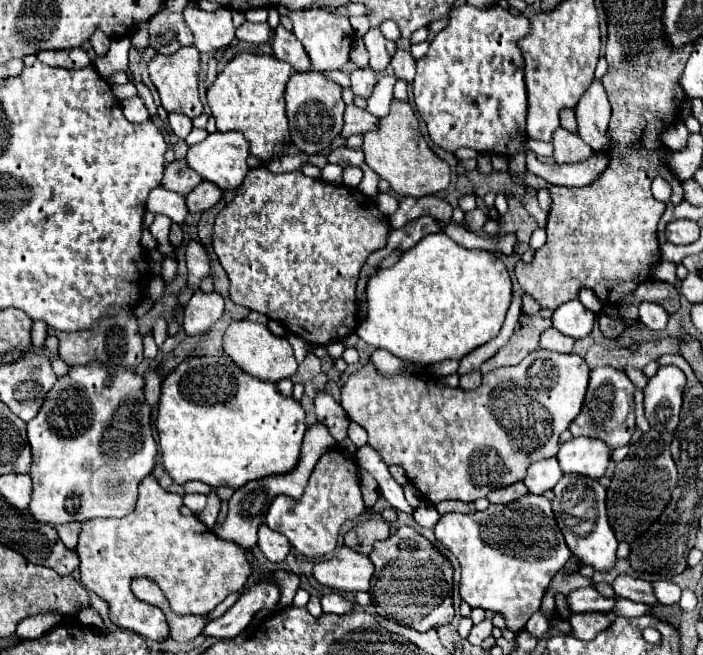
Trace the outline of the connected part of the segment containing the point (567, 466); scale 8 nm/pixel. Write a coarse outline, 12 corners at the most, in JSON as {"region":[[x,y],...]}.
{"region":[[572,438],[560,444],[564,474],[600,478],[612,450],[602,440]]}

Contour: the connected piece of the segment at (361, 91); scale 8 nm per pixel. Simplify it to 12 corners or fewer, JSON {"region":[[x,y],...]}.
{"region":[[372,68],[350,74],[356,96],[368,98],[378,82]]}

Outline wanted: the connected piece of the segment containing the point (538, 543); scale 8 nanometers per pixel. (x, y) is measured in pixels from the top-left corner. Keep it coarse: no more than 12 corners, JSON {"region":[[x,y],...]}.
{"region":[[550,500],[444,514],[460,614],[520,632],[572,552]]}

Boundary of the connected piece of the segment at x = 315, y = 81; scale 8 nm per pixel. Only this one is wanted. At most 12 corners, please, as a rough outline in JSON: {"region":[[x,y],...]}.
{"region":[[294,72],[286,114],[296,148],[322,152],[342,132],[342,86]]}

